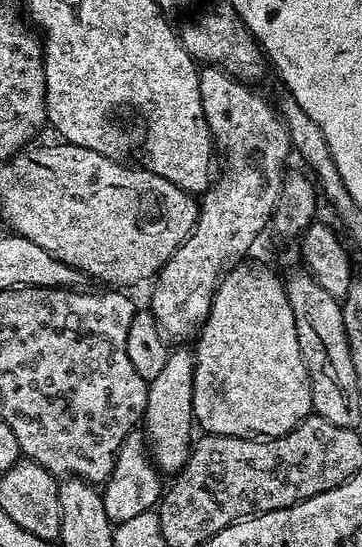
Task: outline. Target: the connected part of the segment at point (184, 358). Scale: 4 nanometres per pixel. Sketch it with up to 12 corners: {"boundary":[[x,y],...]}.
{"boundary":[[173,350],[148,382],[144,436],[154,464],[190,458],[194,354]]}

